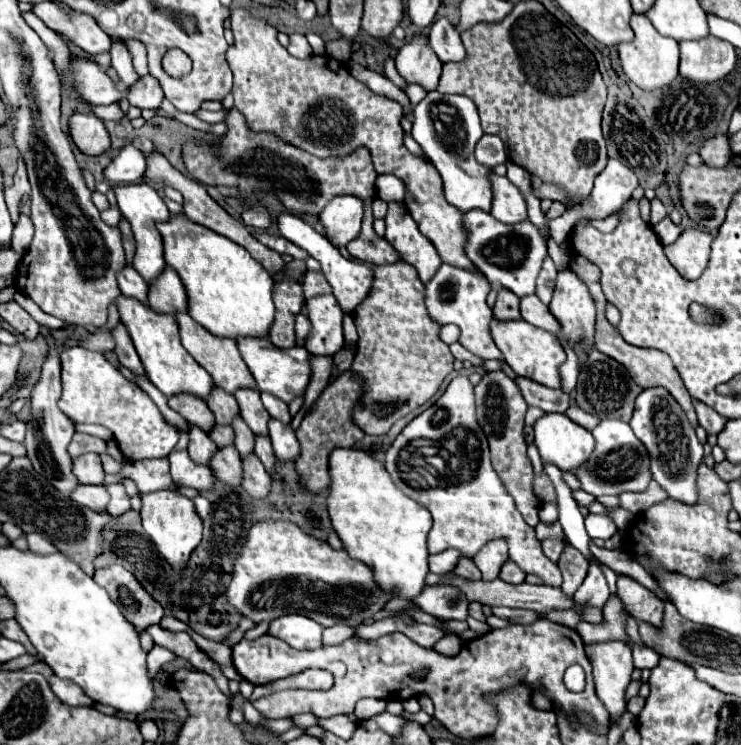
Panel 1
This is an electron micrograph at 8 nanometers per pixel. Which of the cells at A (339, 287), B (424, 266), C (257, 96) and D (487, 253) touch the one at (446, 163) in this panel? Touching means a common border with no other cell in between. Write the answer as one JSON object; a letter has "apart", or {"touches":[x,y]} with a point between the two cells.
{"A":"apart","B":"apart","C":{"touches":[442,185]},"D":{"touches":[478,209]}}

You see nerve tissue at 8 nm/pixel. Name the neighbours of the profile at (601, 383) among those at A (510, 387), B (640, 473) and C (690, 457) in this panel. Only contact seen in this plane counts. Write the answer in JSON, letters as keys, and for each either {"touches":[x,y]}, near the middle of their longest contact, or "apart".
{"A":"apart","B":{"touches":[615,418]},"C":{"touches":[633,405]}}

